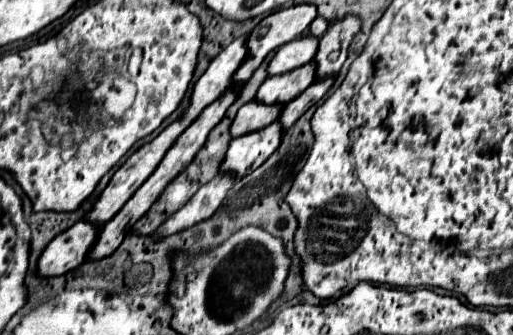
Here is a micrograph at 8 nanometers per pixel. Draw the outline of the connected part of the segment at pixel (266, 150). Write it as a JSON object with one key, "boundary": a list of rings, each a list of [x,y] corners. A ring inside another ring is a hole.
{"boundary":[[[277,121],[259,131],[235,137],[219,171],[227,171],[227,167],[231,167],[231,171],[235,171],[235,175],[239,177],[255,171],[279,147],[281,137],[283,127]]]}

